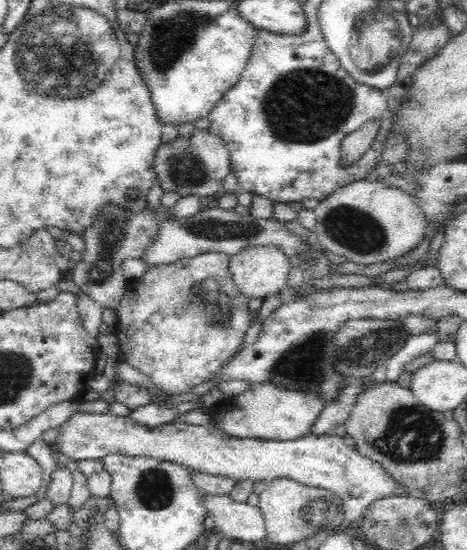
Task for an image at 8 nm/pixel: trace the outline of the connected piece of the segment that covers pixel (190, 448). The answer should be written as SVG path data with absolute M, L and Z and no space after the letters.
M74 412L74 415L71 415L68 419L66 419L66 423L62 425L62 429L60 429L60 441L56 441L54 443L54 447L60 447L60 451L66 455L66 457L72 457L72 459L76 459L78 462L82 461L100 461L104 456L107 456L111 453L119 453L119 454L126 454L130 456L148 456L151 458L156 458L156 460L168 460L169 462L176 462L178 465L183 465L183 467L188 468L190 471L208 473L208 475L220 475L222 477L227 477L234 480L236 483L240 483L241 481L253 481L253 484L260 481L262 484L266 484L269 480L274 478L290 478L292 481L297 481L301 485L306 485L308 487L315 487L321 488L324 490L328 490L328 492L336 493L336 496L341 500L343 507L345 509L345 519L348 519L348 525L354 524L356 521L359 521L366 511L366 508L375 501L386 499L387 497L394 497L394 496L409 496L409 495L416 495L410 494L408 490L404 490L404 486L400 486L398 481L395 481L391 475L387 475L387 471L379 463L372 461L371 459L367 459L363 455L360 455L360 452L351 446L344 444L342 438L340 436L334 434L326 434L326 435L314 435L313 433L308 433L305 436L299 437L298 439L294 439L294 441L278 441L278 440L266 440L266 439L240 439L236 436L230 436L222 432L222 430L214 428L213 426L201 426L201 425L194 425L188 424L182 421L172 421L168 424L162 425L162 427L148 427L144 425L140 425L134 421L134 419L130 418L130 416L117 416L115 414L110 415L110 412L104 413L104 415L92 415L92 413L80 413Z

